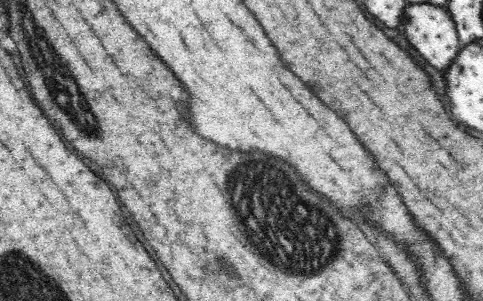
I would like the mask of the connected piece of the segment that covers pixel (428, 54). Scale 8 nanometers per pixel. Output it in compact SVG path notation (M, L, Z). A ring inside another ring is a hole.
M428 3L408 4L404 9L403 22L404 36L416 48L416 52L424 60L428 60L428 64L432 64L438 70L450 68L450 64L454 62L454 58L460 52L460 40L458 40L458 33L452 15L446 8Z

